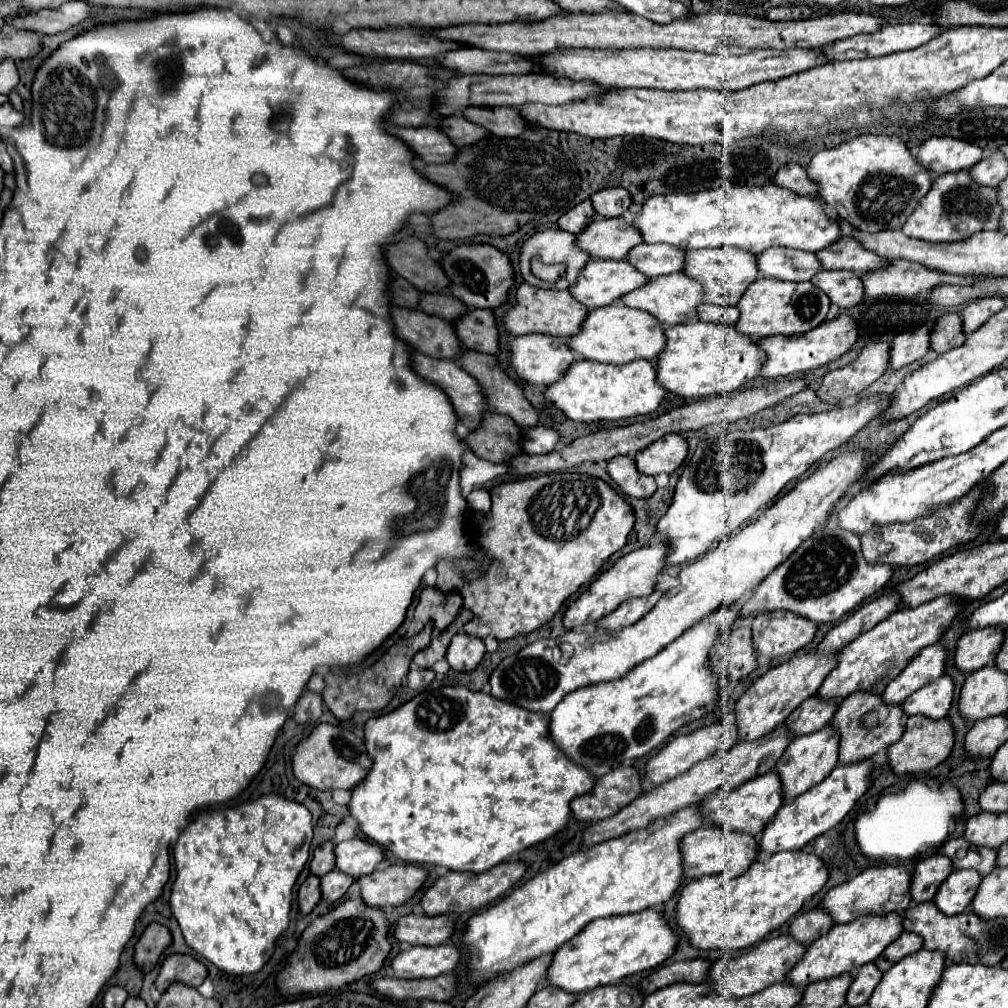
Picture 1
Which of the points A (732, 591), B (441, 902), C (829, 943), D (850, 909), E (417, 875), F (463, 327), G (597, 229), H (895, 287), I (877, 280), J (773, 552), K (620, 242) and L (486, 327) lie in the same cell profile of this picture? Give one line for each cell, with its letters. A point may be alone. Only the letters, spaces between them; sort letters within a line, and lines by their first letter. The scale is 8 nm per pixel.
A J
B
C
D
E
F L
G K
H I

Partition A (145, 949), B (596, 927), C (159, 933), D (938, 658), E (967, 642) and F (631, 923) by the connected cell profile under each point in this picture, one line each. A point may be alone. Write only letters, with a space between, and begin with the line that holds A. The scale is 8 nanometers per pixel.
A C
B F
D
E

